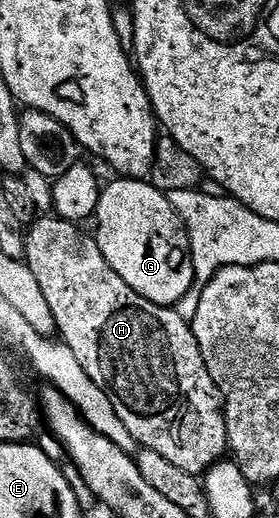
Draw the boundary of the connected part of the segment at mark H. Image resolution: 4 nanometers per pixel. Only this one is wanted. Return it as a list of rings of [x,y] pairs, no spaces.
[[[38,217],[29,224],[28,230],[25,232],[26,257],[24,261],[32,269],[36,282],[40,284],[40,289],[44,289],[48,309],[52,309],[52,317],[58,326],[57,334],[60,336],[61,342],[65,343],[68,349],[72,349],[76,361],[80,361],[86,376],[111,399],[116,416],[120,417],[120,421],[124,423],[124,428],[127,429],[131,440],[135,439],[143,448],[158,453],[177,468],[184,470],[185,473],[197,477],[205,476],[214,464],[223,462],[224,456],[227,454],[226,413],[222,405],[222,397],[218,393],[218,385],[212,381],[212,377],[208,373],[208,365],[204,365],[204,357],[200,353],[200,345],[194,336],[193,326],[188,322],[187,316],[185,319],[184,316],[177,315],[174,307],[161,307],[140,297],[140,293],[132,290],[124,281],[124,277],[120,277],[120,273],[116,273],[112,269],[112,265],[108,265],[104,253],[100,253],[97,238],[93,234],[82,235],[82,230],[83,228],[79,224],[69,223],[67,219]]]

